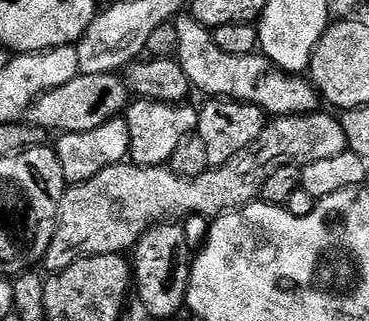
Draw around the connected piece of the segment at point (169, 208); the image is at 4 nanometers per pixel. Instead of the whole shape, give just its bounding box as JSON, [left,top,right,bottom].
[45,113,347,271]

